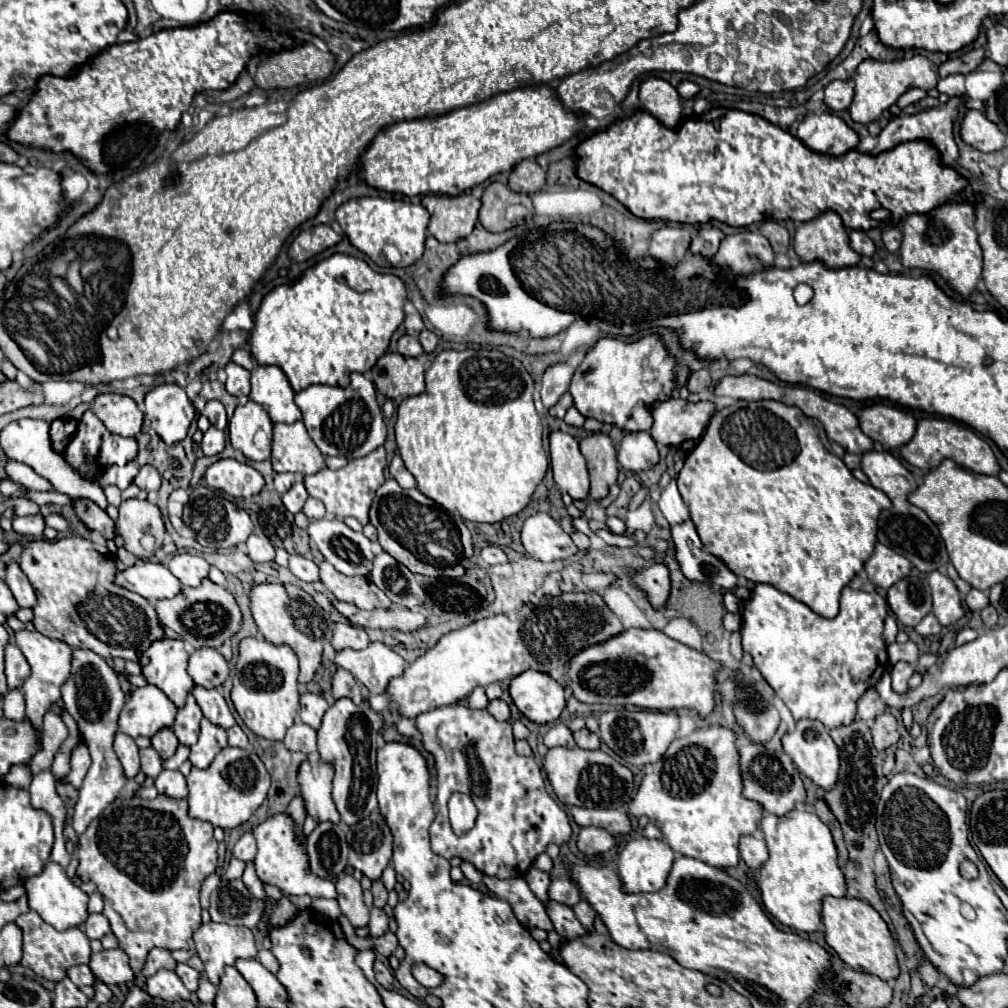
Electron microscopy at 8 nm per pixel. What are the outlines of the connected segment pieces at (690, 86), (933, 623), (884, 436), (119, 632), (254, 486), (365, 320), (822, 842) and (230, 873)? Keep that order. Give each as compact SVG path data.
M683 80L679 86L677 86L677 92L681 94L681 98L689 100L689 98L695 98L697 92L699 92L699 86L695 82L689 82L689 80Z
M927 614L917 626L915 630L921 634L921 636L939 636L941 634L941 624L939 620L933 616L933 614Z
M871 404L857 412L859 428L871 438L881 442L885 448L899 448L915 434L917 420L895 406Z
M79 536L61 538L61 540L33 540L29 542L19 558L19 568L29 578L35 588L37 604L33 606L33 626L37 632L51 640L67 642L73 648L87 648L97 652L103 658L123 658L133 662L147 662L145 658L137 658L137 650L147 650L153 640L163 638L163 630L159 626L157 614L153 606L135 592L129 592L121 586L113 584L117 574L113 554L105 544L97 544Z
M217 460L215 464L211 464L205 472L205 484L217 490L223 490L229 496L253 496L257 494L265 480L263 476L249 464L241 464L237 460Z
M333 254L293 282L273 288L255 314L251 356L259 364L279 366L295 392L313 386L349 384L351 372L367 372L389 348L393 332L405 320L407 286L395 274L379 274L365 260Z
M791 810L785 816L765 814L759 828L769 848L769 860L761 866L757 878L765 908L797 932L819 930L821 900L825 896L845 896L845 878L837 866L837 850L829 828L807 810Z
M231 858L229 866L227 866L227 870L225 870L225 878L227 878L227 880L241 878L241 874L243 874L243 868L245 868L245 864L243 864L241 860L237 860L237 858Z

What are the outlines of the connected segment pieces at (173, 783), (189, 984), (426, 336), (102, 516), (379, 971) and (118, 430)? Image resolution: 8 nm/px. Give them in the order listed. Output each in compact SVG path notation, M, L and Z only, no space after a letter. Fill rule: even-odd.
M163 770L155 778L155 788L159 794L167 794L173 798L187 798L187 784L179 770Z
M177 964L175 974L181 978L181 982L185 984L185 988L187 988L189 992L195 992L195 990L197 990L197 980L199 980L201 972L193 970L193 968L187 966L187 964Z
M423 330L421 334L419 334L419 342L421 342L421 346L423 346L423 350L427 352L427 354L431 354L435 348L437 348L437 344L439 344L439 338L431 332L431 330Z
M81 498L81 500L77 500L75 508L77 508L77 516L83 520L83 524L89 530L95 530L95 532L99 532L105 538L113 538L115 536L115 528L113 528L111 518L95 502L91 502L87 498Z
M375 960L375 980L377 980L383 988L391 988L391 984L393 984L393 980L395 980L393 970L391 970L387 964L383 964L381 960Z
M99 394L93 400L93 412L101 418L109 432L119 436L135 436L143 424L143 412L135 400L125 394Z

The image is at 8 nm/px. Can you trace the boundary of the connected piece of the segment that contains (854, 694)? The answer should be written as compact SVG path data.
M757 584L751 600L745 602L743 624L741 624L741 640L743 650L753 656L755 666L763 674L763 678L771 684L777 696L791 710L795 720L811 718L819 720L823 726L839 728L851 724L857 714L859 696L879 682L883 672L889 666L887 644L883 640L883 620L887 616L887 602L877 592L851 590L849 586L841 592L841 612L829 620L815 614L809 606L795 600L793 596L779 592L769 584Z

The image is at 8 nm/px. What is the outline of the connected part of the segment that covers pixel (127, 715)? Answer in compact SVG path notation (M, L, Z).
M153 684L133 688L125 696L123 710L119 714L119 730L137 738L153 736L163 726L173 726L175 704Z

